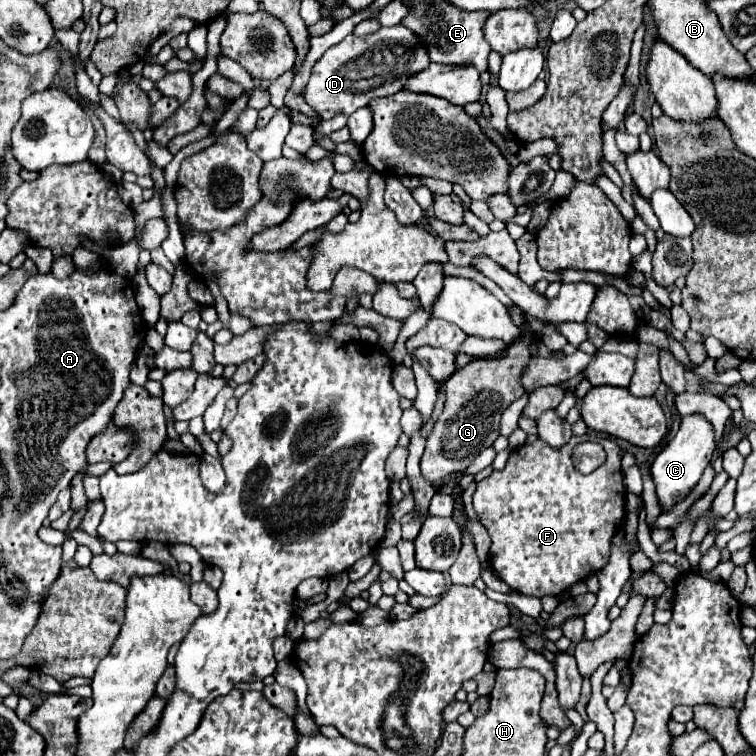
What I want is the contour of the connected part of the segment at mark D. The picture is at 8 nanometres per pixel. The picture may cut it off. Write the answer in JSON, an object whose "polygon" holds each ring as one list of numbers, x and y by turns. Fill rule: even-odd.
{"polygon":[[401,23,395,27,381,27,377,33,365,37,351,33,341,43,327,49,327,53,315,63,305,101,321,115,321,119,331,119,339,113,351,115,377,97,395,95,413,73,419,73,427,65,429,55,425,53,425,47,417,41,417,35]]}

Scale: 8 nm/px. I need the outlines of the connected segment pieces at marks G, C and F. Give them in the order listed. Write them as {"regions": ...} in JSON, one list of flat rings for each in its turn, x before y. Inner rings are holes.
{"regions":[[[517,339,501,359,477,359,455,371,443,383,445,409,435,421,425,453,421,457,421,473,429,483,457,471,465,471,473,459,499,437,499,421,503,411,525,391,519,385,523,367,529,363,531,351,525,339]],[[701,415,683,417,677,435,663,447,663,451,655,457,651,465,651,477,655,483,657,503,661,511,673,509,691,493,691,489,699,483,705,467,709,465,713,449,715,449,715,437,713,437,711,423]],[[585,433,581,437,571,437,571,441,561,449,549,449,545,441,535,441,533,445,523,445,511,451,507,467,503,471,491,473,487,479,477,483,473,509,481,515,481,523,487,527,491,537,489,563,493,571,517,593,533,597,559,597,573,583,587,579,589,575,601,571,609,561,609,549,613,533,621,527,625,517,625,485,621,473,621,449,615,441,599,435],[583,441,603,441,607,461,593,473,583,475,573,467,571,451]]]}

